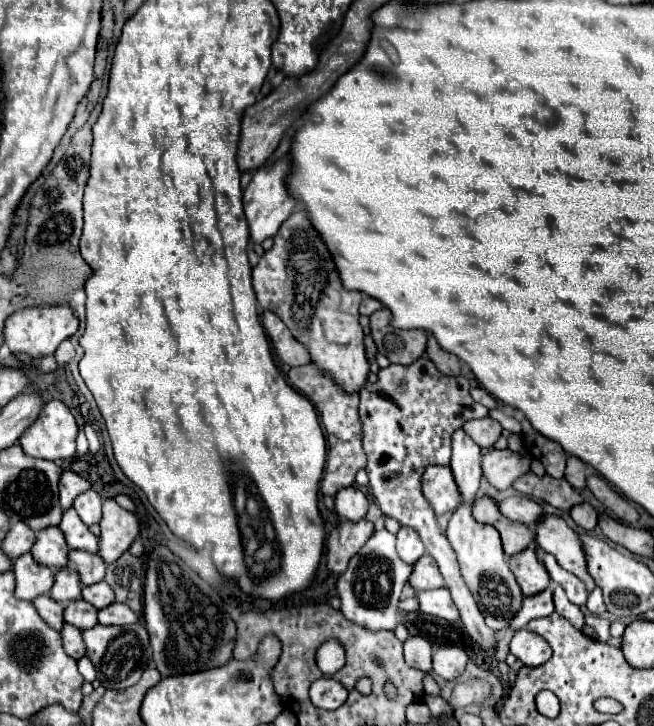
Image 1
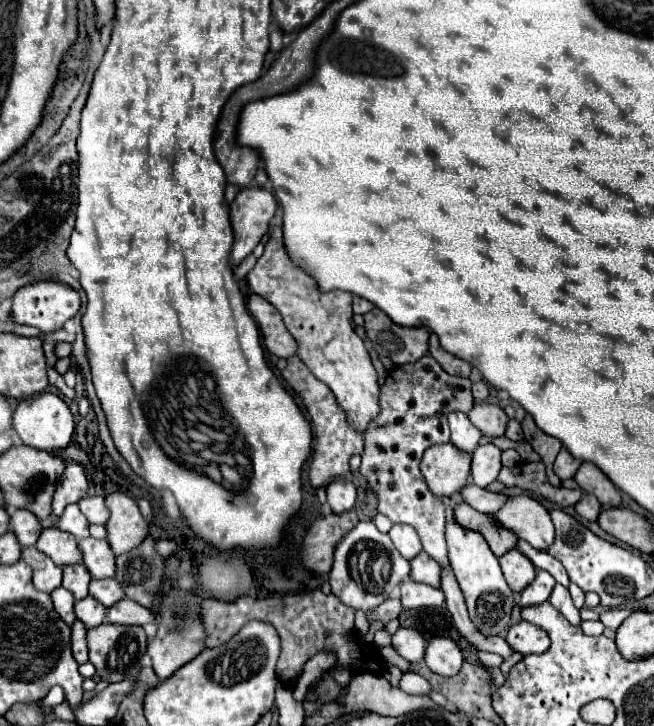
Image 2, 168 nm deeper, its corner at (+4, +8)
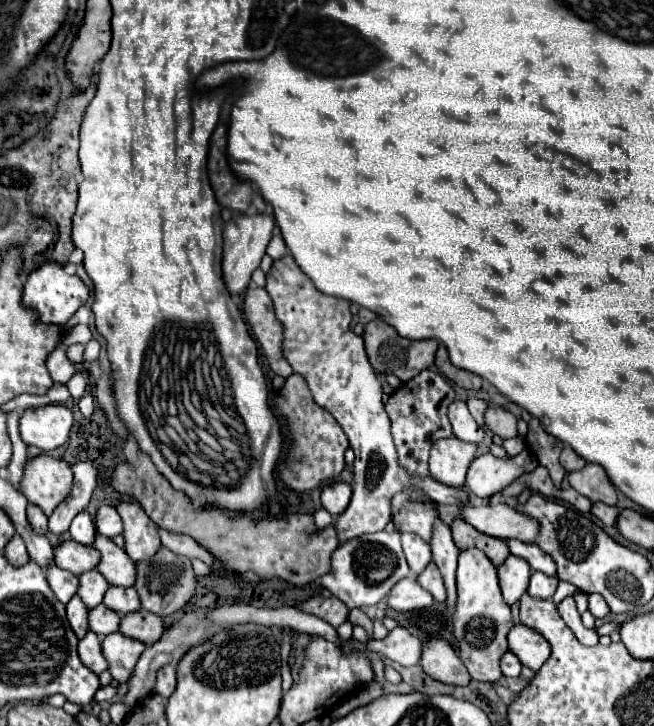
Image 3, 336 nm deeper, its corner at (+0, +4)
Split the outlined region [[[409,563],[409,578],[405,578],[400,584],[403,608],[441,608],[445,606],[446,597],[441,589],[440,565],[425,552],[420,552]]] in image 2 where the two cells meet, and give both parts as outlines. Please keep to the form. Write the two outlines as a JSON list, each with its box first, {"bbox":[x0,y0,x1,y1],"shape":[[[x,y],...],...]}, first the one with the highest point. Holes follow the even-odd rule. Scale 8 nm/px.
[{"bbox":[409,552,441,588],"shape":[[[420,552],[409,563],[409,579],[418,583],[427,583],[427,585],[432,585],[432,587],[441,588],[441,567],[432,557],[428,556],[428,553]]]},{"bbox":[400,578,446,609],"shape":[[[405,578],[400,584],[401,602],[405,609],[441,608],[446,604],[446,597],[441,588],[432,587],[427,583],[418,583]]]}]

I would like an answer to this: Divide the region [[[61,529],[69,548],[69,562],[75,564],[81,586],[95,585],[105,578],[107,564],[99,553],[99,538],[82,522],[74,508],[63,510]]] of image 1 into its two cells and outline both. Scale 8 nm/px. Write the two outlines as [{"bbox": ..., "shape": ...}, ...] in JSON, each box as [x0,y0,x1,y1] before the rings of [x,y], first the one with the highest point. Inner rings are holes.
[{"bbox":[57,508,99,554],"shape":[[[74,508],[63,510],[61,523],[57,525],[69,550],[81,550],[91,554],[99,551],[99,538],[95,537],[89,526],[82,522]]]},{"bbox":[69,550,107,586],"shape":[[[69,550],[69,562],[75,564],[81,586],[95,585],[105,578],[107,564],[99,553],[91,554],[81,550]]]}]

